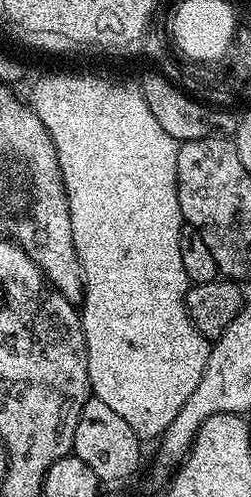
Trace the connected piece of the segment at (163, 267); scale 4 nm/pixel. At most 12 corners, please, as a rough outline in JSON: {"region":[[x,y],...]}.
{"region":[[40,74],[91,394],[158,440],[211,352],[177,140],[138,86]]}

